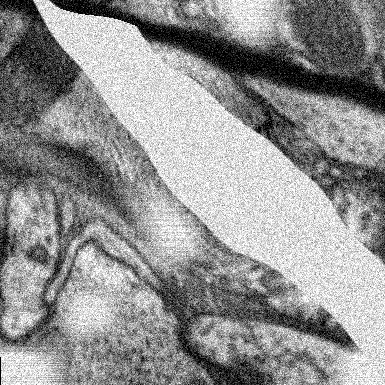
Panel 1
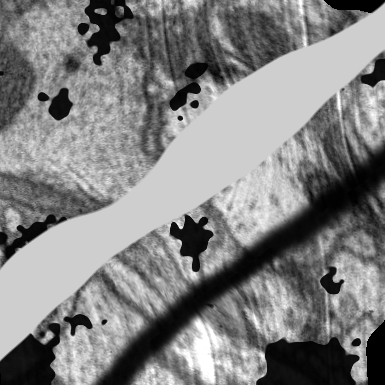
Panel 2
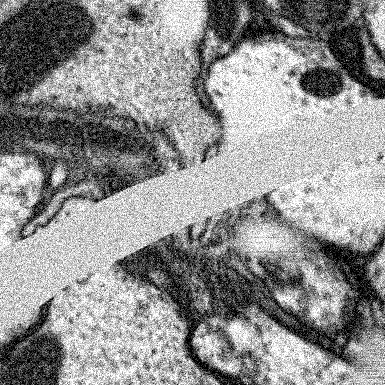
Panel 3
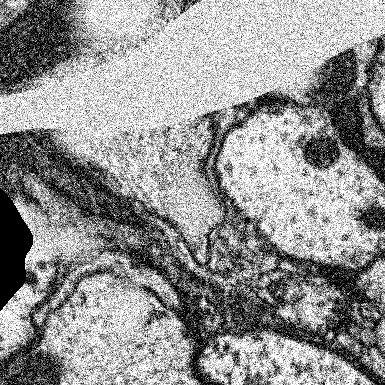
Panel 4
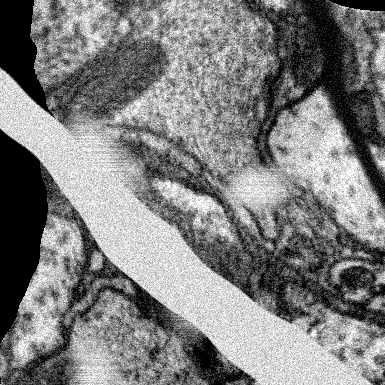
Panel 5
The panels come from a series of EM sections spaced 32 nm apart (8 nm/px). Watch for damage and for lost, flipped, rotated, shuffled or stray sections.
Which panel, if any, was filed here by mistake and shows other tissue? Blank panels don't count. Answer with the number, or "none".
none

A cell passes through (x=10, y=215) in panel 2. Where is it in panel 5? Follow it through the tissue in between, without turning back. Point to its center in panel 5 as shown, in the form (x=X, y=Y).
(x=97, y=261)

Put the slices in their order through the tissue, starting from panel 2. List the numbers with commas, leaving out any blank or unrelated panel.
2, 1, 4, 3, 5

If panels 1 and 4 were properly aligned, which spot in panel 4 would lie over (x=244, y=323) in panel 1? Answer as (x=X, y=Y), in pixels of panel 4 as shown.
(x=258, y=337)

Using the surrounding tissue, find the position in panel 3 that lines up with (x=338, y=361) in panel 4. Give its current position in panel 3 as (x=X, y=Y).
(x=350, y=370)

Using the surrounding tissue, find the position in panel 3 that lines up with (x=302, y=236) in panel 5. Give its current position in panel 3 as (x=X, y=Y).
(x=226, y=220)

